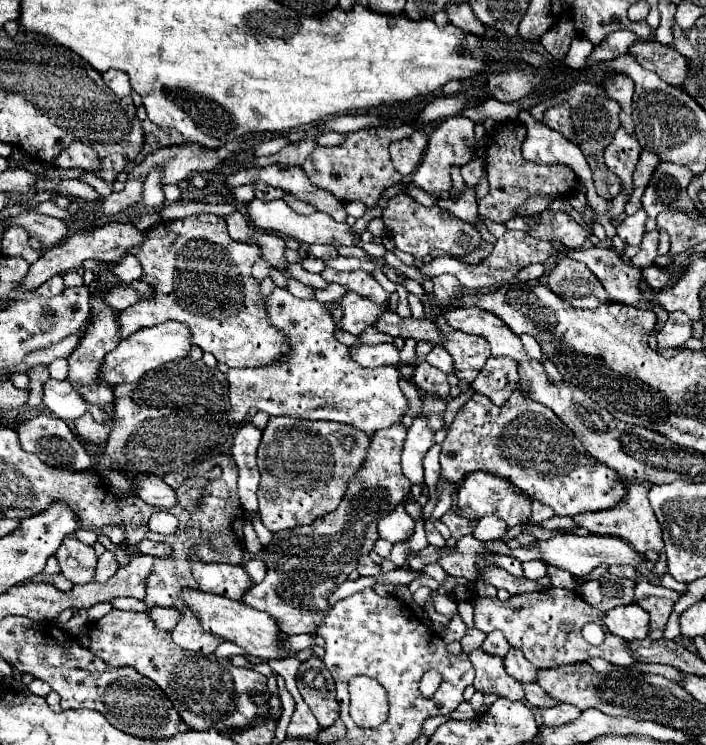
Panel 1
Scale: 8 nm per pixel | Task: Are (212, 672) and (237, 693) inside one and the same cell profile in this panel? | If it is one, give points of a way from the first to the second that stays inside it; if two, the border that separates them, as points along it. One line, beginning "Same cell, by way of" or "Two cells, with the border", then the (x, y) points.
Same cell, by way of (221, 687)

